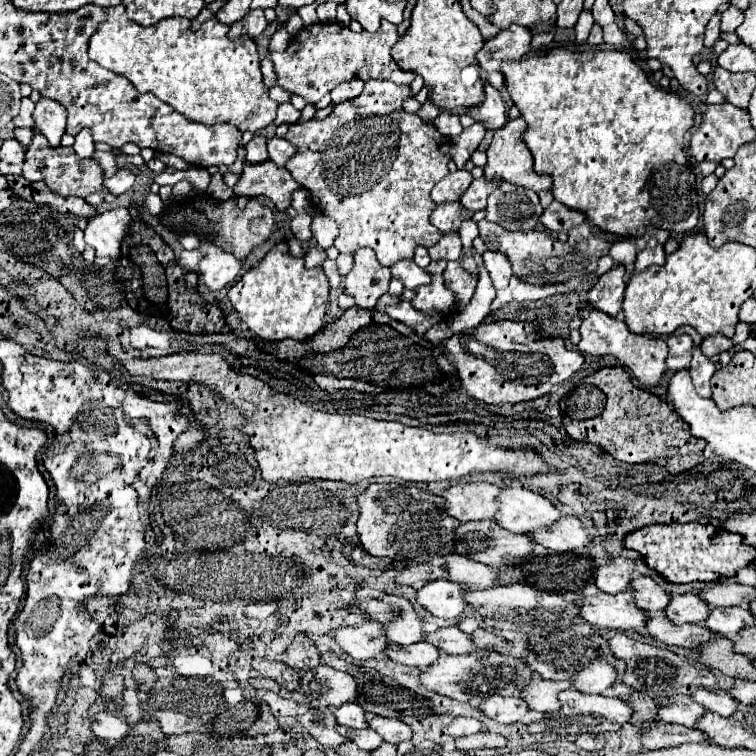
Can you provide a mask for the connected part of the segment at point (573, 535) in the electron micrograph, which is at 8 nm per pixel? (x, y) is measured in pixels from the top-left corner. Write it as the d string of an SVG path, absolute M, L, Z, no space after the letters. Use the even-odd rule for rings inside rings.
M562 516L556 524L548 528L536 528L536 532L528 532L532 542L552 550L552 552L570 552L586 546L588 536L582 522L574 516Z

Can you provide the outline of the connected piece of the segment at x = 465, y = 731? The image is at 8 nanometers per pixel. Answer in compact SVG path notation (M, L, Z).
M454 718L448 726L444 726L442 732L458 738L458 736L468 736L468 734L474 734L480 730L482 730L482 724L476 718Z

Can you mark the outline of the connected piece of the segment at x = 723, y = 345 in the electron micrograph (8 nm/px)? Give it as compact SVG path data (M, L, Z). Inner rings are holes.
M710 336L710 338L705 338L701 345L701 351L705 356L714 356L714 354L720 354L720 352L726 352L732 348L732 340L726 338L726 336Z

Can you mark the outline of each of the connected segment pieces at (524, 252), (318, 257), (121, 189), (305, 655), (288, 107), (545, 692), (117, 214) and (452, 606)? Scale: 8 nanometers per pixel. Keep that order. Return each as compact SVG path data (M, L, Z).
M488 220L478 222L478 228L480 228L480 238L486 242L486 246L494 252L496 250L504 252L504 256L510 258L514 276L530 284L558 284L558 282L568 282L572 278L586 276L590 270L596 270L596 262L602 256L606 256L610 250L610 244L600 238L584 240L574 250L568 242L560 242L548 232L538 232L538 230L510 232Z
M316 246L316 248L314 248L314 252L308 252L308 256L306 256L306 266L308 266L308 268L322 266L326 258L328 258L328 256L326 256L326 252L324 252L324 250L320 250L320 248Z
M120 168L112 178L106 178L106 180L104 180L104 186L106 186L108 192L114 194L114 196L120 196L120 194L124 194L126 190L130 190L132 184L134 184L134 174L132 174L130 170L126 170L126 168Z
M296 634L292 644L286 648L286 658L282 662L300 672L306 672L318 666L318 650L314 640L304 634Z
M280 104L274 124L276 126L280 126L280 124L296 124L298 120L300 120L300 112L292 104Z
M534 678L532 682L528 682L522 692L520 698L526 700L530 710L538 710L538 712L556 712L560 708L558 704L558 692L572 688L570 682L554 682L554 680L540 680Z
M114 208L104 214L92 216L84 230L84 240L90 248L94 248L96 256L118 258L120 242L130 230L130 214L126 208Z
M448 580L426 582L422 588L416 590L416 602L438 618L456 618L464 610L468 610L464 592L456 582Z

